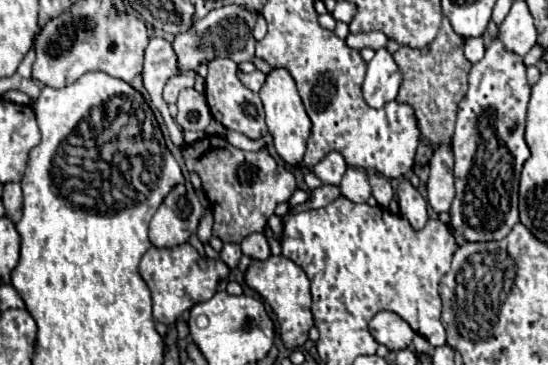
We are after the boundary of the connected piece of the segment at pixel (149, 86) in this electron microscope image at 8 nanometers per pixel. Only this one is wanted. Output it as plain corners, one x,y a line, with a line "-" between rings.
151,37
147,49
145,49
145,63
143,63
143,85
151,95
153,105
161,111
165,125
169,129
171,141
181,147
183,145
183,129
175,123
175,119
169,115
167,103
163,101
163,87
169,77
179,73
179,61
177,53
169,39
165,37

